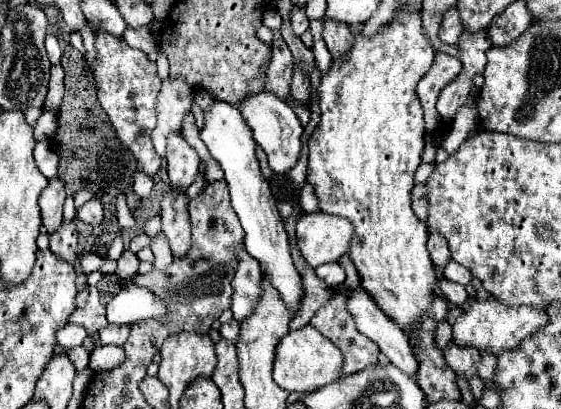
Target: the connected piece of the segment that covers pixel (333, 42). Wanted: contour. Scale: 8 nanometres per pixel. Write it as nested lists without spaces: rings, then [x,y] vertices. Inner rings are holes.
[[[323,18],[323,40],[331,52],[333,58],[339,58],[343,56],[351,44],[353,44],[353,34],[351,30],[347,28],[347,24],[343,22],[337,22],[337,20],[329,20],[329,18]]]

